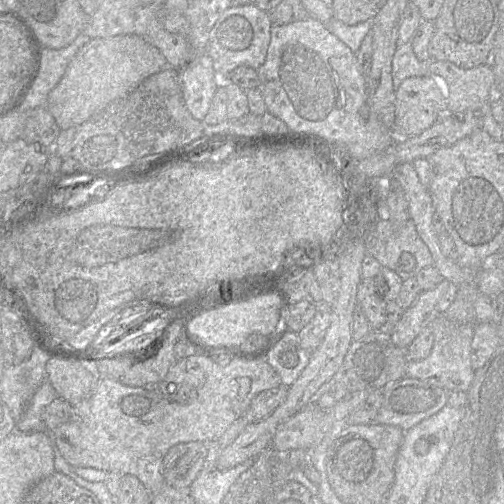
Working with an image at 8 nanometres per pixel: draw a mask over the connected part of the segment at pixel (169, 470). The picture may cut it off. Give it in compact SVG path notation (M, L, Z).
M187 442L174 445L163 457L161 473L170 486L179 491L187 491L201 471L206 456L206 443Z

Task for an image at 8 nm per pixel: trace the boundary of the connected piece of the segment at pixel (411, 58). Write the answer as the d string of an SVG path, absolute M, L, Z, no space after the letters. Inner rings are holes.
M410 42L401 44L392 59L392 80L396 91L409 77L421 77L429 74L430 61L419 60L413 52Z

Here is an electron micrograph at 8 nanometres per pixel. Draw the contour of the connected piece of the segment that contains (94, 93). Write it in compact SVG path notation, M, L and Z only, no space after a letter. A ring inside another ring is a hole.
M135 34L90 39L73 57L58 84L50 91L46 109L60 131L80 125L115 100L126 97L148 77L168 66L158 48Z

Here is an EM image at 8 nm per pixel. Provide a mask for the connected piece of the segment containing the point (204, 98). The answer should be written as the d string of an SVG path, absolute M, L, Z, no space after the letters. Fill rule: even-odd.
M198 54L178 71L185 105L198 121L203 121L221 80L213 69L210 56Z

